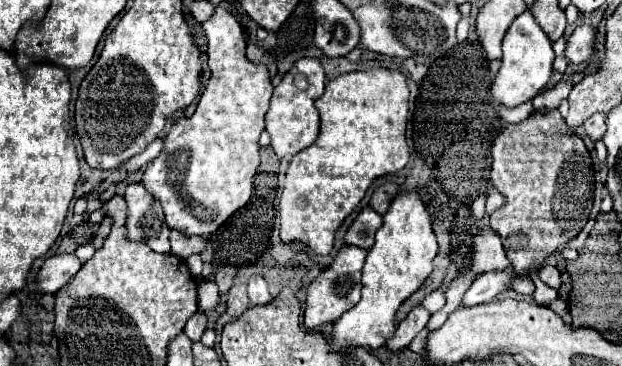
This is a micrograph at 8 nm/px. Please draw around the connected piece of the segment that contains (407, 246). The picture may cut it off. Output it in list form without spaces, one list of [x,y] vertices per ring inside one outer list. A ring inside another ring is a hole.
[[[400,186],[398,196],[392,200],[388,212],[382,216],[384,224],[376,232],[376,242],[368,250],[362,268],[362,298],[342,314],[334,324],[334,346],[382,346],[396,330],[394,314],[398,306],[416,292],[426,276],[432,272],[432,260],[438,252],[438,242],[432,232],[432,216],[428,204],[422,200],[418,188]]]

